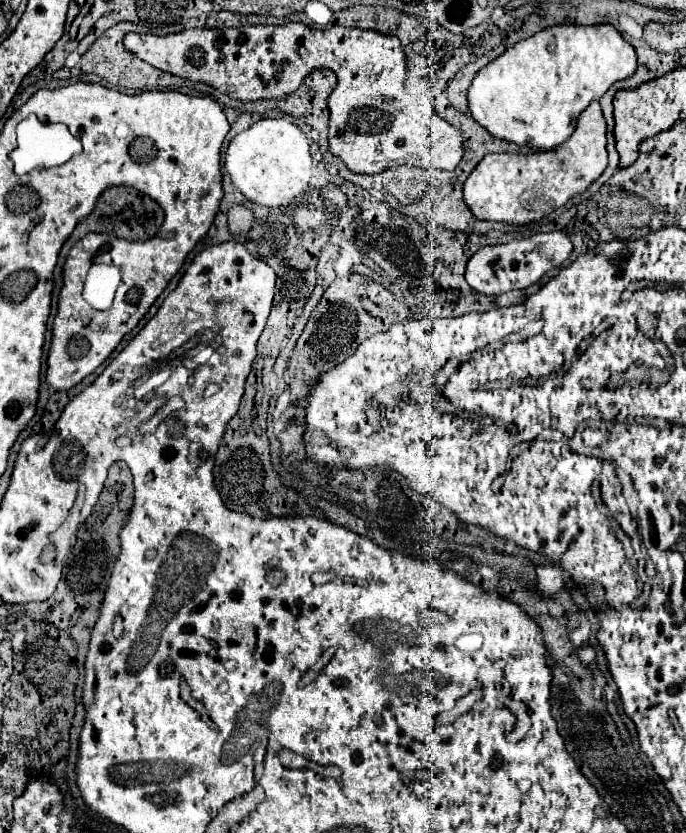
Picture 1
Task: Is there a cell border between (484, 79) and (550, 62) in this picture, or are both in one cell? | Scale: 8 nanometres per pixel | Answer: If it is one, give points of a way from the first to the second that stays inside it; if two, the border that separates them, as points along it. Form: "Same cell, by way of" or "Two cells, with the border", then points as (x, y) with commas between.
Same cell, by way of (510, 76)

